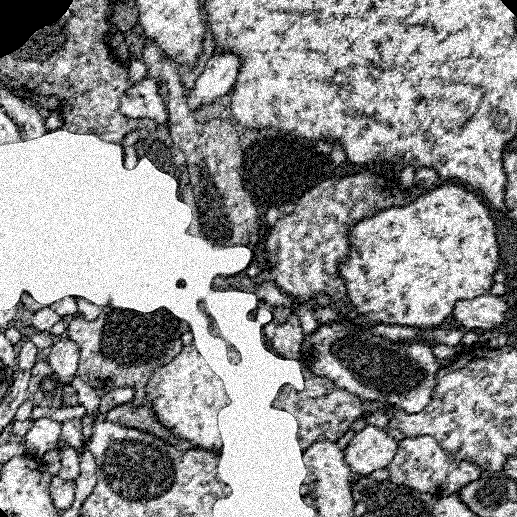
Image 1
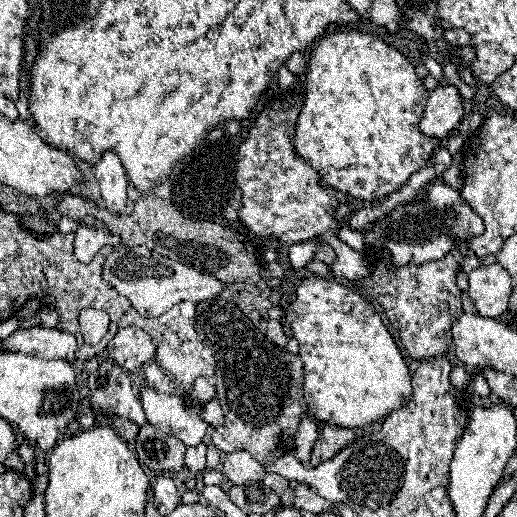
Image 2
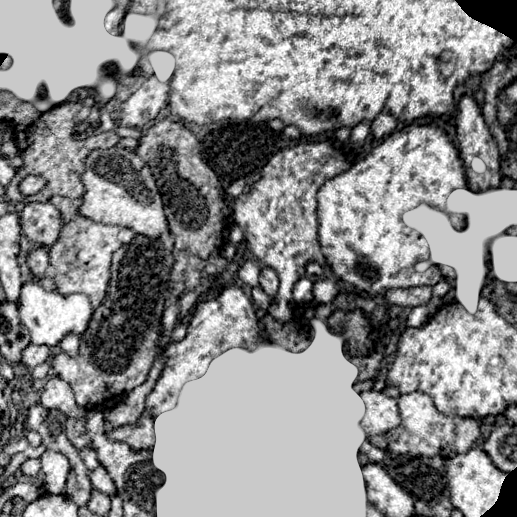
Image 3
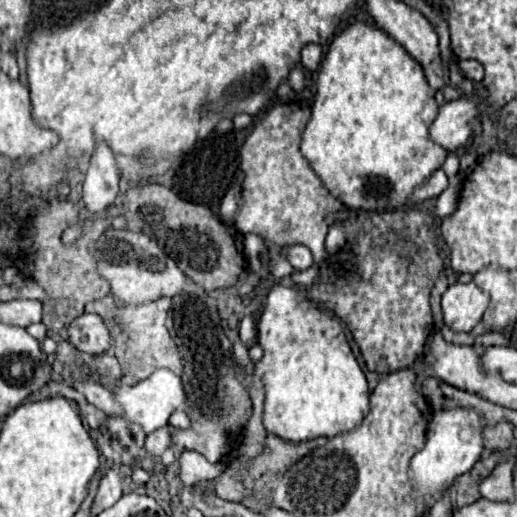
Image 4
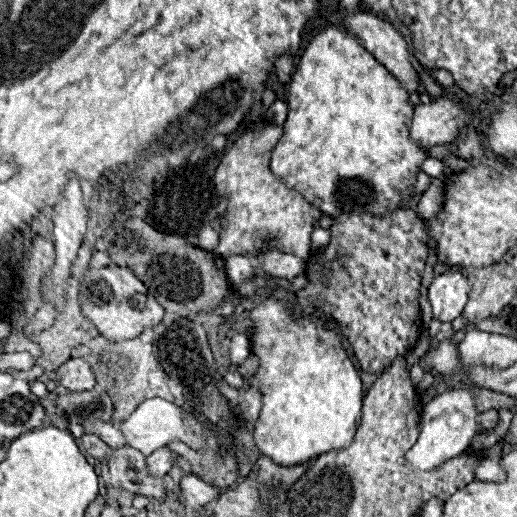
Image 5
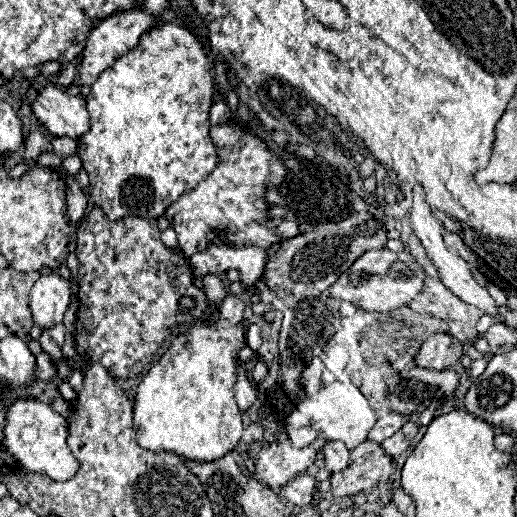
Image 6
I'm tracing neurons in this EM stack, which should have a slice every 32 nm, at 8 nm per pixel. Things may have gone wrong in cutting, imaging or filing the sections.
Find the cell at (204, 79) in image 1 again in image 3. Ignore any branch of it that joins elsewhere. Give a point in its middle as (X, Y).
(149, 99)

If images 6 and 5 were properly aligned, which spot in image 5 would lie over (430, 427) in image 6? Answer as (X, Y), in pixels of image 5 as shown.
(72, 439)

